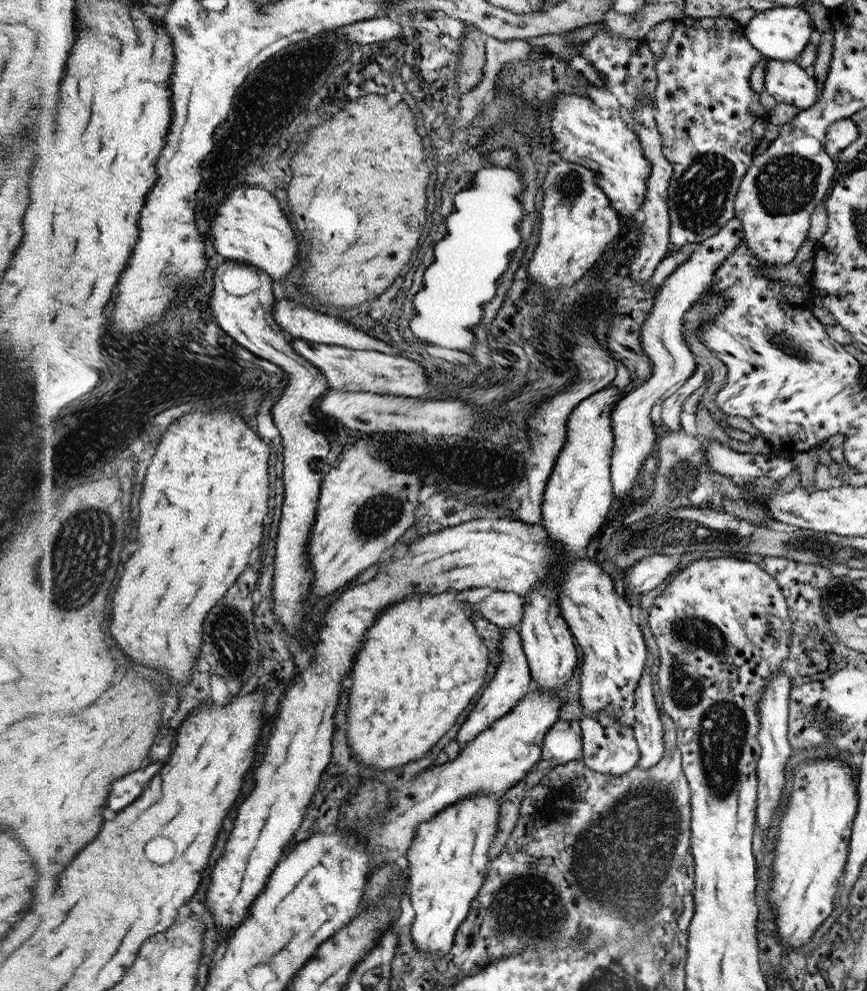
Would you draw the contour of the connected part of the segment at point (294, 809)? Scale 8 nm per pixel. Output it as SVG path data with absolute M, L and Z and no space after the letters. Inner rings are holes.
M482 518L482 520L469 520L468 522L464 522L459 524L458 526L452 526L448 528L443 528L442 530L437 530L436 532L431 532L426 536L419 536L419 538L414 538L413 542L409 543L409 546L406 546L404 549L399 549L399 551L390 557L390 561L385 564L380 564L376 566L368 575L366 579L358 580L358 583L350 586L348 589L344 590L339 598L329 606L325 617L320 622L316 623L316 627L318 628L319 639L317 641L313 641L313 646L308 650L311 654L310 657L310 665L304 669L304 671L298 671L298 680L296 680L296 684L294 686L290 686L290 692L287 692L281 698L281 705L278 711L277 716L271 720L269 724L269 732L266 737L266 742L263 744L263 748L261 750L260 761L258 765L253 770L253 788L250 795L246 795L242 802L237 806L236 809L236 823L234 826L234 830L232 832L232 836L228 841L225 853L223 857L219 859L219 863L215 868L215 872L213 873L212 883L210 885L210 889L208 892L208 901L206 901L206 905L211 913L213 913L215 920L218 922L218 932L221 938L221 950L219 951L219 957L221 956L223 950L225 949L226 943L228 943L229 938L235 933L236 929L239 929L251 915L252 905L256 904L258 898L262 895L262 892L266 890L266 887L269 885L270 879L273 877L275 870L278 868L279 862L285 858L288 853L290 844L290 839L294 836L294 832L300 828L300 822L304 820L304 814L306 814L306 808L308 808L308 804L312 802L312 796L314 796L314 792L316 792L316 788L318 788L318 782L320 782L320 776L322 776L322 772L324 772L324 768L328 767L328 762L330 762L330 758L332 758L332 730L334 730L334 724L332 724L332 714L334 714L334 710L336 710L336 704L338 704L338 697L340 695L340 678L342 676L346 676L346 672L348 672L348 668L352 667L352 658L357 658L357 654L359 650L362 648L363 642L365 640L365 632L366 629L369 629L372 624L374 624L373 619L375 619L380 613L383 613L383 610L392 604L398 604L398 602L402 602L402 600L406 600L409 596L412 596L414 593L434 593L440 594L446 592L447 590L454 589L458 592L462 590L468 590L471 588L492 588L496 591L506 591L506 592L515 592L519 595L528 594L533 590L533 588L537 588L537 584L539 584L539 580L541 578L545 578L547 574L549 574L549 564L553 562L551 558L553 556L557 556L555 552L557 550L557 542L551 539L549 532L542 526L542 524L526 524L522 521L516 520L514 518L510 519L487 519Z

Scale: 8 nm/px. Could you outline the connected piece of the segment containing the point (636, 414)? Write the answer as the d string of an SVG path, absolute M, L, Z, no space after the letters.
M736 216L728 222L713 237L698 243L695 253L680 265L672 275L660 286L654 298L654 305L644 321L641 332L641 347L644 353L654 364L652 376L643 385L634 388L626 399L614 408L613 416L613 483L615 504L627 503L626 494L630 494L632 487L638 480L638 470L642 468L644 460L650 456L650 452L656 446L656 434L652 428L652 420L648 410L658 398L664 394L670 396L678 390L687 378L690 378L698 365L698 360L689 350L688 343L684 339L683 322L684 314L693 308L710 290L712 280L716 278L717 266L735 251L744 236L744 227Z

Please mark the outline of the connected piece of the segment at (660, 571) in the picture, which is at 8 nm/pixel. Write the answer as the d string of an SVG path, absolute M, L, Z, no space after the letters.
M654 554L640 560L632 566L629 575L624 578L626 592L635 599L637 596L654 590L660 586L668 576L680 568L680 561L666 556L666 554Z

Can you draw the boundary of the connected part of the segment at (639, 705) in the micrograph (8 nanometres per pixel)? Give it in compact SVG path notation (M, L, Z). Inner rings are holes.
M646 666L642 673L640 685L636 690L636 705L633 706L630 717L633 717L631 729L639 749L639 762L642 770L650 770L658 764L664 755L663 724L654 700L652 691L651 666Z

